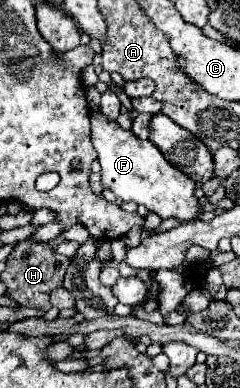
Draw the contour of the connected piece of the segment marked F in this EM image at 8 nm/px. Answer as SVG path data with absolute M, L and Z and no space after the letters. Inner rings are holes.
M92 112L90 120L92 142L98 152L98 162L102 166L102 186L112 188L118 200L132 200L136 204L144 204L162 220L176 218L180 222L188 222L202 214L200 202L194 196L196 184L192 182L192 178L182 174L178 168L170 166L150 140L136 138L130 130L122 130L116 122L104 118L104 114L100 112Z

